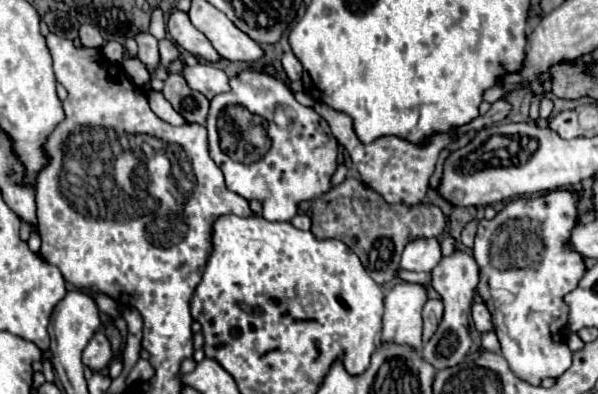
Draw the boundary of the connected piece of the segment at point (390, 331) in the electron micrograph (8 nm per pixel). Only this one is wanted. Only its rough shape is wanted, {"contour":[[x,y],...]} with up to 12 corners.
{"contour":[[398,283],[384,297],[382,341],[422,349],[424,283]]}

